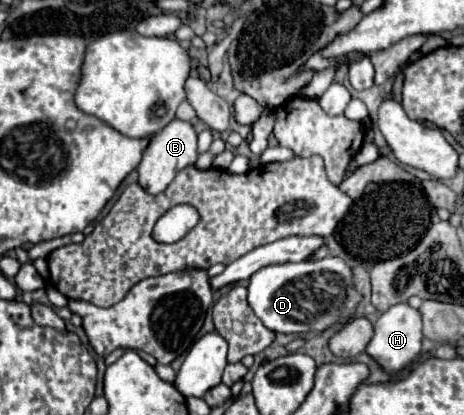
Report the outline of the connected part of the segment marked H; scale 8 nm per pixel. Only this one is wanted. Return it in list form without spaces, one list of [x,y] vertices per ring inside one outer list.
[[[407,302],[393,304],[375,322],[375,336],[367,346],[367,354],[373,356],[387,372],[399,372],[405,364],[417,358],[417,354],[421,352],[421,340],[423,340],[423,334],[421,334],[419,310],[411,308]]]

